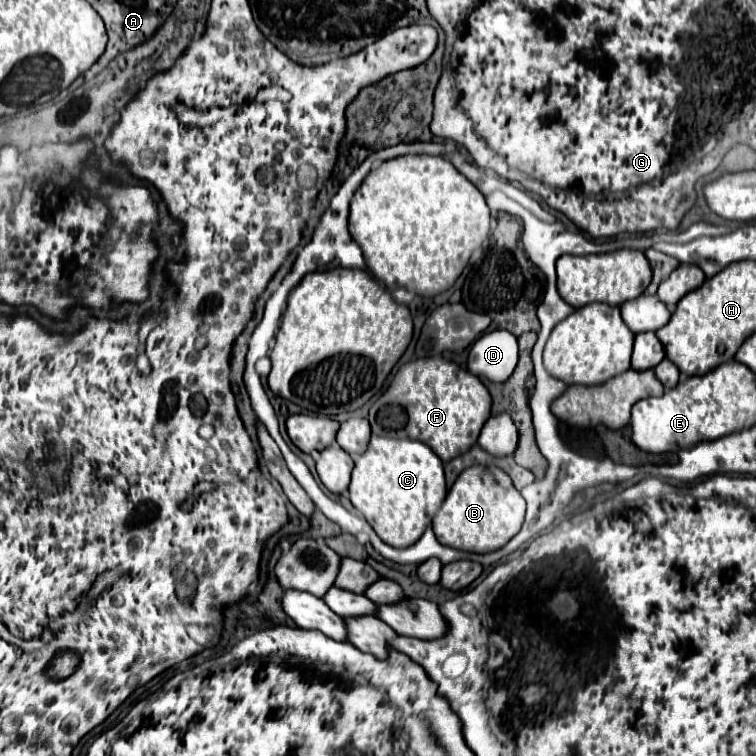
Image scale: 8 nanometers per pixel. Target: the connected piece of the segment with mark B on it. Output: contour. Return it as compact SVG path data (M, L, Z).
M471 466L459 474L441 510L433 518L433 532L445 546L465 552L495 552L515 536L525 518L525 500L511 478L495 466Z

